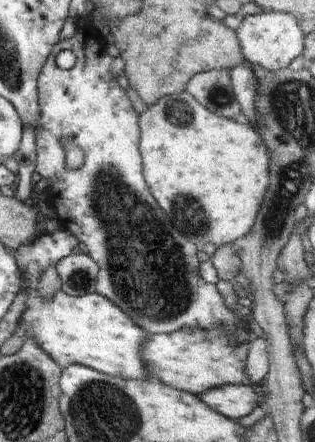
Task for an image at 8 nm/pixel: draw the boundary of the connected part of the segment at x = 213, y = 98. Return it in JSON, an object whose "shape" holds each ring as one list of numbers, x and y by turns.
{"shape":[[213,69,195,75,186,84,185,92,193,96,207,110,223,118,236,120,243,124,249,122,242,113,240,104,236,101,227,69]]}

